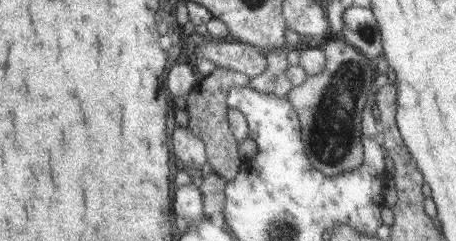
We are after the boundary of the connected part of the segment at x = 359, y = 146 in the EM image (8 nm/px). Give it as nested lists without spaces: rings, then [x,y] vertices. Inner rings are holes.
[[[333,37],[321,46],[327,57],[327,67],[319,75],[306,76],[306,80],[299,86],[292,86],[287,94],[287,99],[295,108],[300,119],[302,140],[307,157],[312,165],[321,173],[329,177],[340,173],[359,169],[364,163],[364,137],[361,129],[364,105],[367,97],[373,91],[373,83],[376,83],[376,63],[371,60],[354,45],[349,45],[340,37]]]

